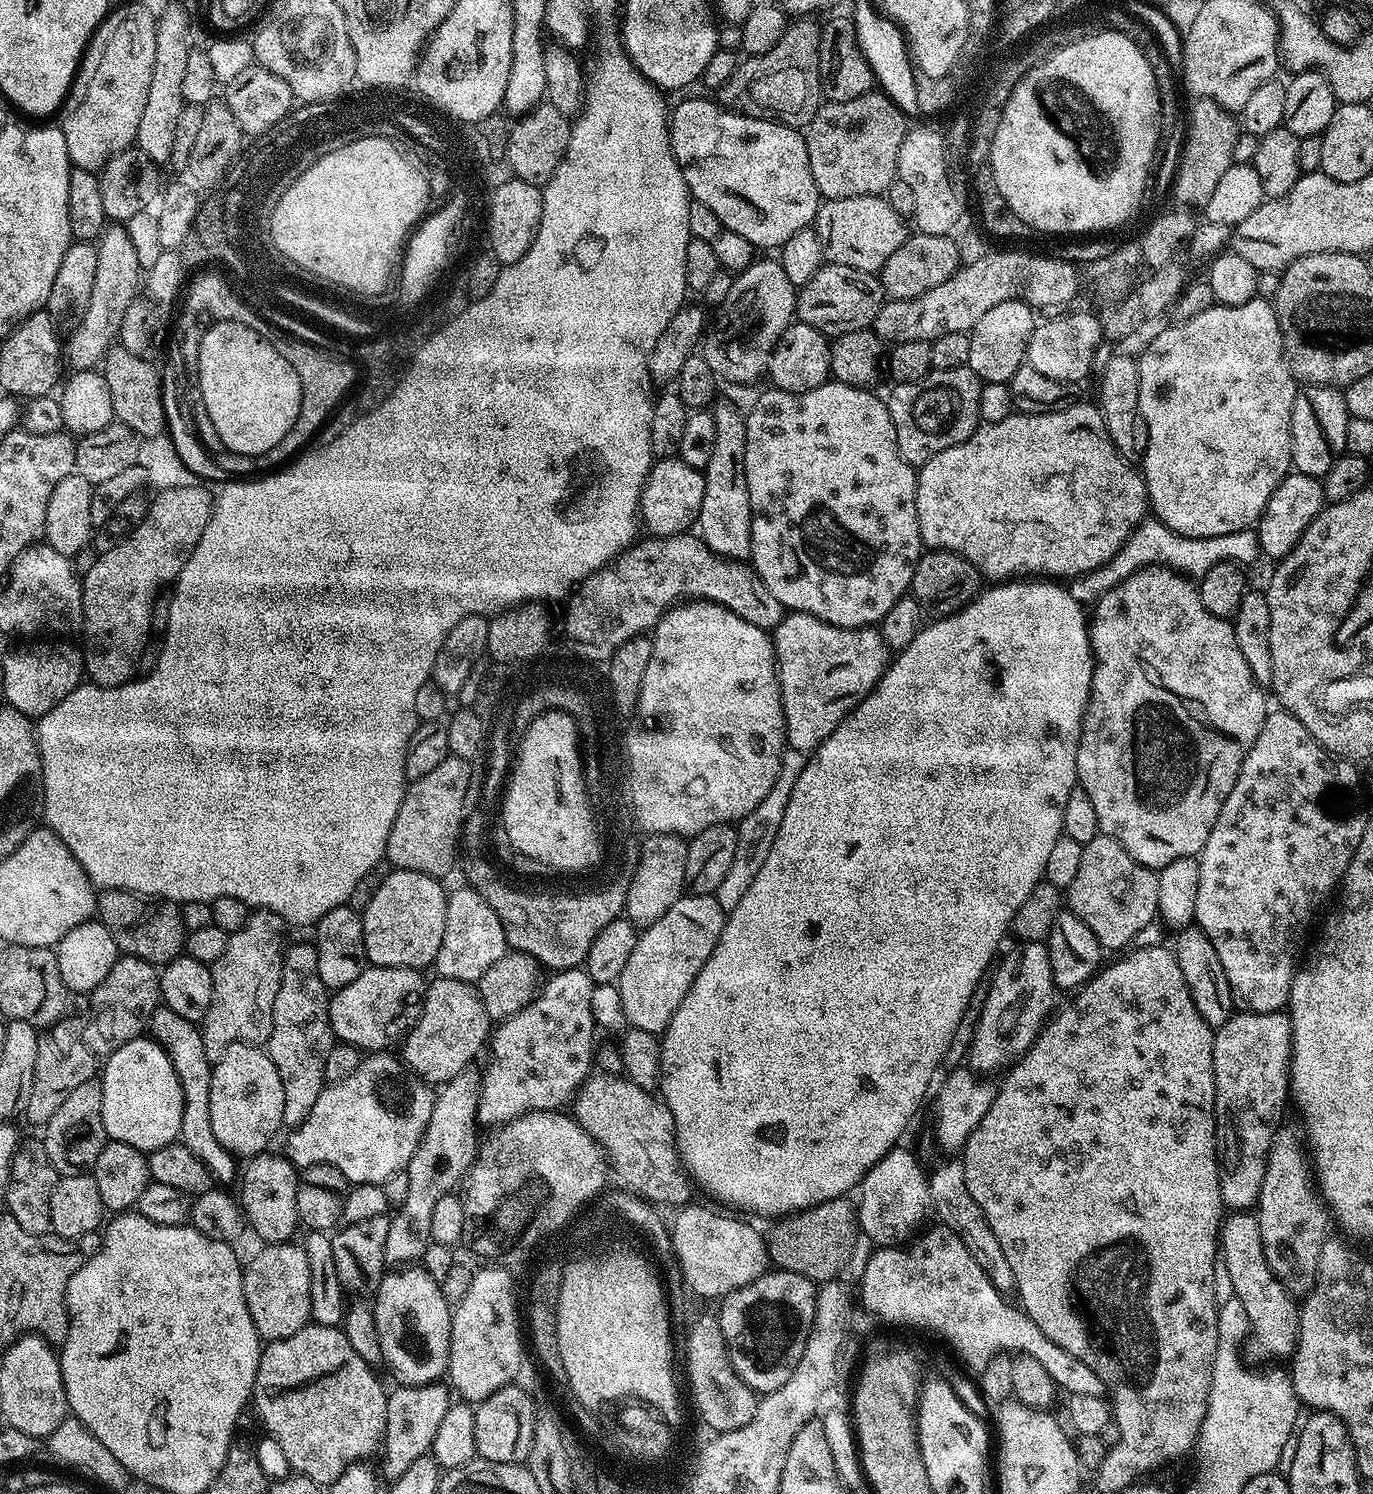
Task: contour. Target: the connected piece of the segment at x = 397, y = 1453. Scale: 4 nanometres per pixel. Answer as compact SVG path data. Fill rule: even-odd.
M444 1382L406 1384L396 1386L396 1389L388 1392L388 1405L382 1433L384 1472L388 1478L406 1474L410 1462L431 1453L434 1434L438 1434L438 1426L442 1423L442 1418L446 1418L446 1410L450 1403L448 1392L450 1396L449 1385Z

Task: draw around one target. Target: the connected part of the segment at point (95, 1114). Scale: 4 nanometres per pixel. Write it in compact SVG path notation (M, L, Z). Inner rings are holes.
M93 1078L90 1082L82 1082L82 1086L74 1089L62 1107L56 1111L54 1118L50 1118L47 1124L43 1125L42 1143L45 1154L50 1158L54 1170L60 1176L83 1176L98 1162L98 1154L102 1154L106 1143L104 1134L104 1123L102 1122L102 1086L100 1080Z

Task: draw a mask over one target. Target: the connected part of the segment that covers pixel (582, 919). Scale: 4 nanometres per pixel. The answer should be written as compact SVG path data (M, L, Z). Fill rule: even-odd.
M467 817L462 825L460 864L463 864L464 872L468 875L467 887L482 894L482 898L486 898L486 906L498 914L498 922L502 922L509 949L534 957L538 965L552 968L548 970L581 967L590 954L590 946L594 946L594 938L598 938L598 934L602 934L610 922L625 915L624 903L628 893L624 886L613 888L613 893L608 896L580 896L580 900L544 900L544 896L532 896L532 860L515 850L502 826L486 830L485 824L488 824L485 817Z

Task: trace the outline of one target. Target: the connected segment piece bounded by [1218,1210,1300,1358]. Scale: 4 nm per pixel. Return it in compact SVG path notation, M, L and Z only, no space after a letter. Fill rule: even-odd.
M1236 1210L1225 1215L1220 1226L1218 1248L1222 1253L1223 1271L1224 1268L1228 1271L1228 1280L1232 1283L1231 1295L1240 1300L1242 1306L1246 1306L1254 1340L1272 1356L1291 1357L1296 1351L1300 1310L1297 1301L1292 1301L1295 1300L1293 1293L1285 1288L1279 1277L1273 1275L1268 1265L1263 1250L1259 1219L1248 1210Z

